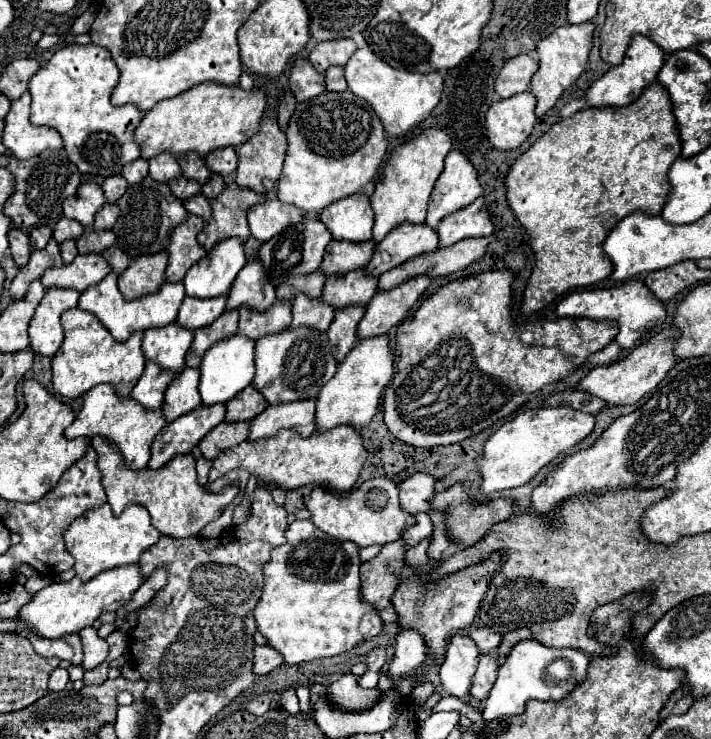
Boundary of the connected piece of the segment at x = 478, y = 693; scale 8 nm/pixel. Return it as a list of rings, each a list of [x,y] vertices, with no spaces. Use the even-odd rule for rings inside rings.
[[[482,654],[480,664],[478,664],[478,672],[476,672],[476,680],[474,680],[472,688],[470,688],[470,696],[476,702],[486,700],[494,680],[496,680],[496,672],[498,672],[498,664],[488,654]]]

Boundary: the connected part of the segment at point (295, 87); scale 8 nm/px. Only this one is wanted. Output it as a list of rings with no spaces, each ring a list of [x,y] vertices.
[[[300,58],[290,70],[290,90],[294,92],[298,102],[312,100],[326,90],[324,74],[316,72],[308,60]]]

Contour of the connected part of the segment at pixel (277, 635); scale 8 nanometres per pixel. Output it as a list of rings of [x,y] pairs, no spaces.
[[[294,520],[286,530],[286,544],[272,550],[270,562],[264,564],[264,590],[258,606],[254,608],[254,620],[258,630],[266,638],[268,646],[284,656],[286,664],[300,664],[306,660],[344,654],[358,642],[376,636],[382,630],[376,610],[360,600],[360,558],[358,546],[352,542],[340,542],[316,528],[310,520]]]

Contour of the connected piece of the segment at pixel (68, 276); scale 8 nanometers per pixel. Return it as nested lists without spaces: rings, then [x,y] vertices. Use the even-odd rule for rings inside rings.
[[[78,254],[72,264],[64,264],[60,268],[50,268],[48,272],[44,272],[42,284],[44,288],[70,288],[76,292],[84,292],[86,288],[104,280],[108,272],[108,262],[100,254]]]

